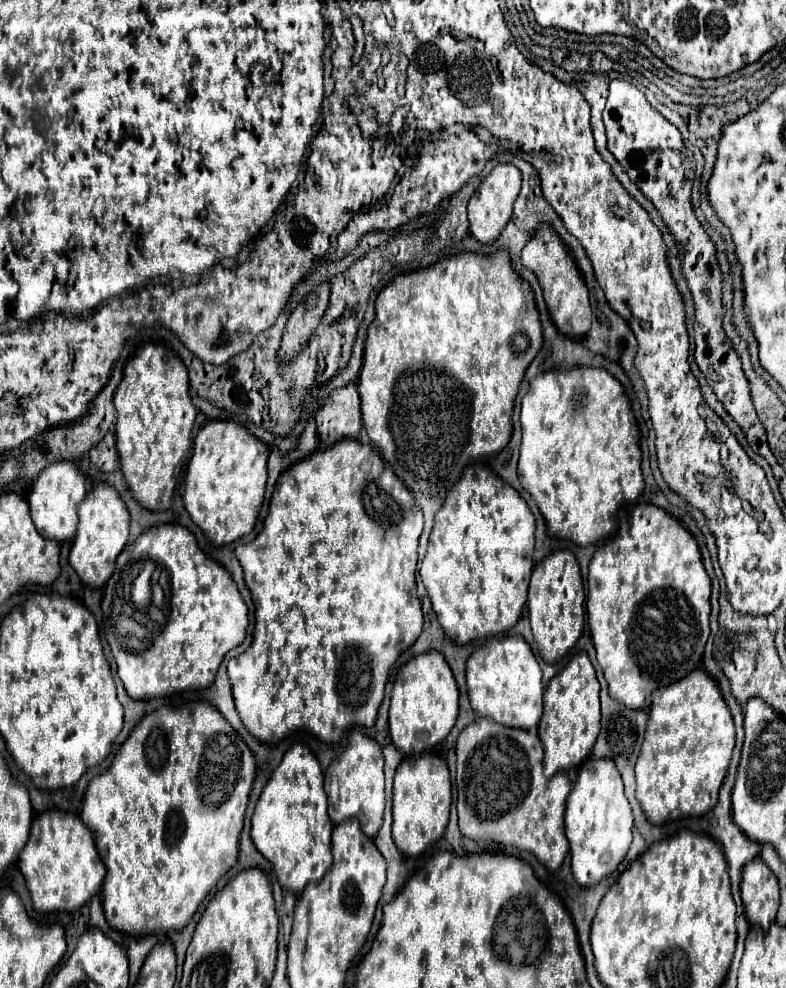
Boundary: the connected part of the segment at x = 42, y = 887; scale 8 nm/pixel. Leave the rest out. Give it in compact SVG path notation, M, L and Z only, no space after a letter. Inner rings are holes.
M57 809L33 819L29 841L19 855L19 869L25 877L33 909L39 913L77 911L101 891L105 879L105 865L95 849L93 833L77 815Z

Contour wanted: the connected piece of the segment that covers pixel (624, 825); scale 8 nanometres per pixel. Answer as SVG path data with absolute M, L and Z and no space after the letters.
M589 757L569 793L565 809L565 829L571 845L571 869L581 887L591 887L603 877L611 875L631 845L633 813L623 793L621 775L611 759Z

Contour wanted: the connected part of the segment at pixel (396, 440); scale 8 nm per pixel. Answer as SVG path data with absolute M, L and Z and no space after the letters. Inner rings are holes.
M499 249L497 253L479 255L479 253L459 253L447 259L437 261L431 267L419 269L415 273L405 273L395 277L393 283L389 283L377 297L375 303L375 323L367 331L365 341L365 353L363 353L363 369L359 375L359 395L361 395L361 417L363 427L373 441L373 447L379 451L379 455L389 463L389 467L405 481L409 491L415 497L431 495L431 497L443 497L453 483L459 481L465 465L475 461L477 457L495 455L505 449L505 445L511 439L513 425L511 425L511 413L515 405L515 397L521 385L521 379L525 375L525 369L541 349L541 323L539 313L535 307L535 297L525 279L519 277L519 273L511 267L509 253Z

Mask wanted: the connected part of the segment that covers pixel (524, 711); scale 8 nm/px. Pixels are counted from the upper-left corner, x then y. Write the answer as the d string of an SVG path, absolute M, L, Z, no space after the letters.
M501 637L491 639L485 647L477 649L467 661L467 687L469 687L469 701L473 711L479 717L489 717L501 725L519 727L519 729L535 729L541 713L543 713L543 681L541 681L541 667L523 637Z

